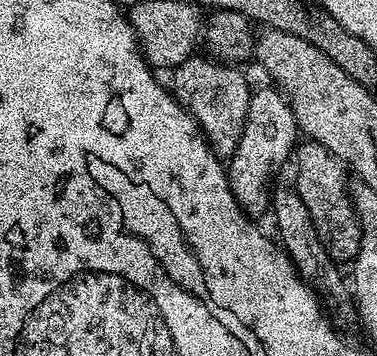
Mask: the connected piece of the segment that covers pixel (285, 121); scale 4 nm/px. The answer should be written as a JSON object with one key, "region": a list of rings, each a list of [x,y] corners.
{"region":[[[267,84],[264,90],[256,89],[249,100],[240,142],[229,157],[229,165],[226,167],[227,180],[231,183],[233,196],[239,201],[239,207],[246,210],[248,215],[259,216],[255,214],[263,214],[266,210],[268,213],[273,202],[271,177],[290,154],[292,157],[300,138],[299,125],[293,116],[291,105],[283,96],[283,91],[271,84]]]}

